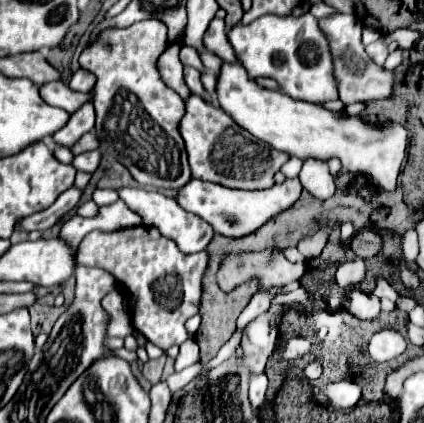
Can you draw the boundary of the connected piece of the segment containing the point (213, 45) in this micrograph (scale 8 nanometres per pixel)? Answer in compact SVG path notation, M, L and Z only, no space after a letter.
M213 18L211 26L207 26L207 34L203 36L203 48L217 54L225 62L237 62L235 52L225 34L225 22L221 18Z

